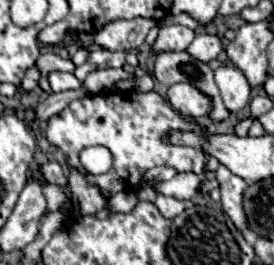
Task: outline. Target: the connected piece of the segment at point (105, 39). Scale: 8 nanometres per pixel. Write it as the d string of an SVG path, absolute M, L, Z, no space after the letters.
M118 18L102 26L94 34L94 42L100 44L104 50L128 52L132 48L138 48L144 42L152 26L156 26L156 22L150 18L132 18L132 20Z

